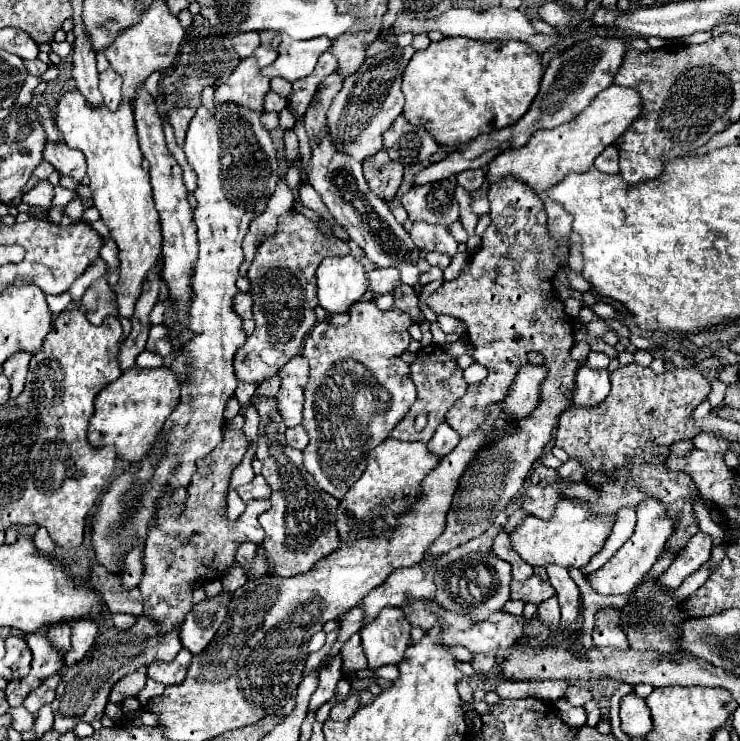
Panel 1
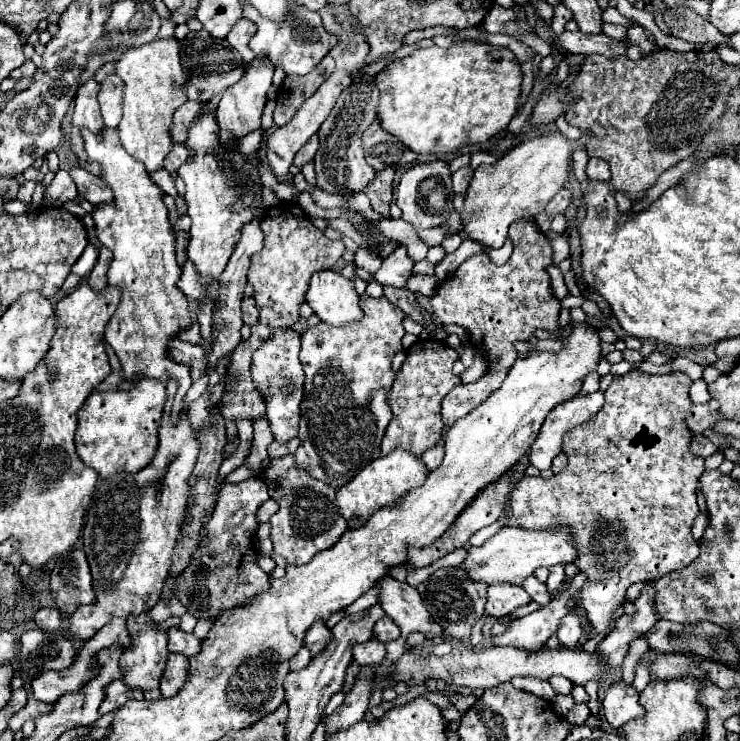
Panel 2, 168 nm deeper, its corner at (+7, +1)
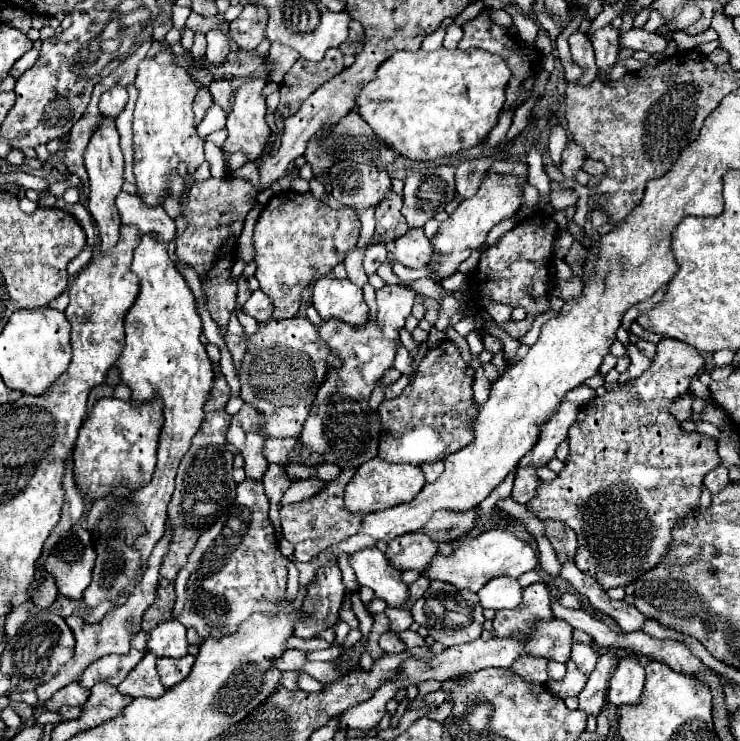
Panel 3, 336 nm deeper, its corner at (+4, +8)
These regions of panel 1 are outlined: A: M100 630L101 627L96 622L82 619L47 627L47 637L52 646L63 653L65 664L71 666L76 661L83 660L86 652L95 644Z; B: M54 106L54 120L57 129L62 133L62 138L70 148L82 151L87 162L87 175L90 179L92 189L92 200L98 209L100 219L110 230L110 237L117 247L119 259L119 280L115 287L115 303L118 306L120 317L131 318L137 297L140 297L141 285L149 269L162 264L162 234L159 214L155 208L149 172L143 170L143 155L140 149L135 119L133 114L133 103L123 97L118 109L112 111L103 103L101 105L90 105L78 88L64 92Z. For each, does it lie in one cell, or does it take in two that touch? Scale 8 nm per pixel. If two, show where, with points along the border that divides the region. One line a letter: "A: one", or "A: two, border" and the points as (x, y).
A: two, border (72, 622), (70, 624), (70, 646), (63, 653)
B: one

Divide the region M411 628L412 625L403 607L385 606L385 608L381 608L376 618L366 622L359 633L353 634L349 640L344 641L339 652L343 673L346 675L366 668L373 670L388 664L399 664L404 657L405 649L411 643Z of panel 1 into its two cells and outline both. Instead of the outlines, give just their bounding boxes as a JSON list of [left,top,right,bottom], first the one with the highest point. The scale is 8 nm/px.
[[359,607,411,670],[339,633,367,675]]

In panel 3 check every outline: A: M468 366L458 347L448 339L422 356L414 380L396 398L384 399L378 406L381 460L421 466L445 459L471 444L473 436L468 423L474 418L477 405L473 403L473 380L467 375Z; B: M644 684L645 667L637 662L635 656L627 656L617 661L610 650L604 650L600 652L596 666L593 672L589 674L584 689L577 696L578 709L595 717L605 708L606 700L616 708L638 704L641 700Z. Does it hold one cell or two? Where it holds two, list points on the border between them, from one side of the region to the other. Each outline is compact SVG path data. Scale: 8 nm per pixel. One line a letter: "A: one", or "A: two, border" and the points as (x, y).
A: one
B: two, border (617, 661), (606, 687), (607, 699)

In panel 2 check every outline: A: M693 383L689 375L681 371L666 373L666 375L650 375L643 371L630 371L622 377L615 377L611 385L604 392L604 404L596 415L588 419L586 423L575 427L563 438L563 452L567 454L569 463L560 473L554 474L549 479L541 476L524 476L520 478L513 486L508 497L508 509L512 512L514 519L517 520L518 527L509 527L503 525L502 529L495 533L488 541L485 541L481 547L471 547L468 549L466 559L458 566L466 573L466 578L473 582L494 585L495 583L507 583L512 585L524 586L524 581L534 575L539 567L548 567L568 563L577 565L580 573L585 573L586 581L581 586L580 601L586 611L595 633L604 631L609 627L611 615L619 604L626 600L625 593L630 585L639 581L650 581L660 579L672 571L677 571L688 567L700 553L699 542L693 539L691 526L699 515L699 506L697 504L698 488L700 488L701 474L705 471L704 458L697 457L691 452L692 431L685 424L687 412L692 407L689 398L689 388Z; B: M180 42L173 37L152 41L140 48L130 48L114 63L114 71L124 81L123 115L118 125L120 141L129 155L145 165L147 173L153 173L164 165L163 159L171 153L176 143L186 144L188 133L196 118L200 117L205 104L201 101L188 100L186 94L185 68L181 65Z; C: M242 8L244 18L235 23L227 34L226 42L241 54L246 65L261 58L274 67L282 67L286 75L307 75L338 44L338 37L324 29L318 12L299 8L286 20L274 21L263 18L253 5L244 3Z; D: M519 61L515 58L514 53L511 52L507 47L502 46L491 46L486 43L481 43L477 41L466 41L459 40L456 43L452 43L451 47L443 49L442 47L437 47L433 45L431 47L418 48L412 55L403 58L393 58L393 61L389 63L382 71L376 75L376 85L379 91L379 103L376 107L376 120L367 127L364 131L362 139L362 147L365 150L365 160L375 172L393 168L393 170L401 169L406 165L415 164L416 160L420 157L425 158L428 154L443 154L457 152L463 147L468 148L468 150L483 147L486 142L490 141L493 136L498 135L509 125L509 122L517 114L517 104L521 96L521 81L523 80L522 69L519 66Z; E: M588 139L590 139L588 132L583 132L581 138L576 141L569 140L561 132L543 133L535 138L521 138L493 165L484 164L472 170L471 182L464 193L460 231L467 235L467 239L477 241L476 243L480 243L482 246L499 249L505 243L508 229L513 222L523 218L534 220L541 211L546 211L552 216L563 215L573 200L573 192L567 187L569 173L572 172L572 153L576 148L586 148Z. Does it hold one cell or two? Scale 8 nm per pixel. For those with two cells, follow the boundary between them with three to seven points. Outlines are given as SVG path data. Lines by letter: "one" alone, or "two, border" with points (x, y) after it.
A: two, border (517, 527), (539, 530), (564, 526), (571, 536), (570, 542), (576, 548), (574, 562)
B: two, border (188, 100), (176, 109), (171, 120), (171, 135), (176, 141)
C: two, border (244, 18), (248, 18), (256, 26), (256, 30), (248, 42), (248, 46), (256, 57)
D: two, border (377, 119), (385, 130), (410, 150), (413, 150), (419, 157)
E: two, border (566, 187), (561, 188), (546, 203), (544, 210)

